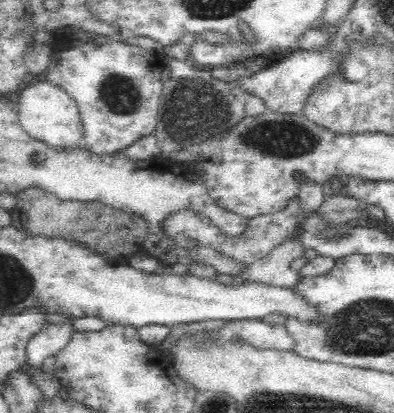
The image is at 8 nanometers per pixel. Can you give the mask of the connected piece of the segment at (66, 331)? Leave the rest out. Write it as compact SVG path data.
M65 317L56 324L44 324L27 343L27 362L42 364L45 358L55 355L66 347L74 334L72 317Z

